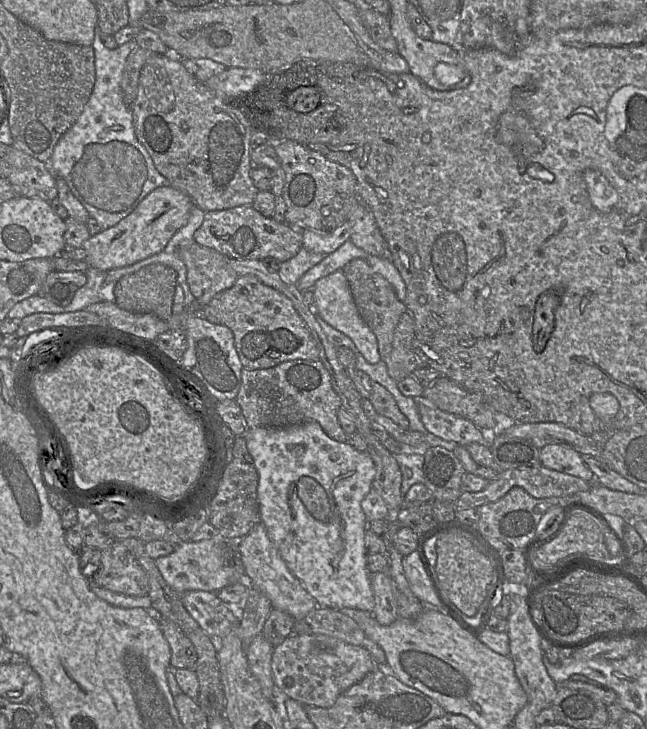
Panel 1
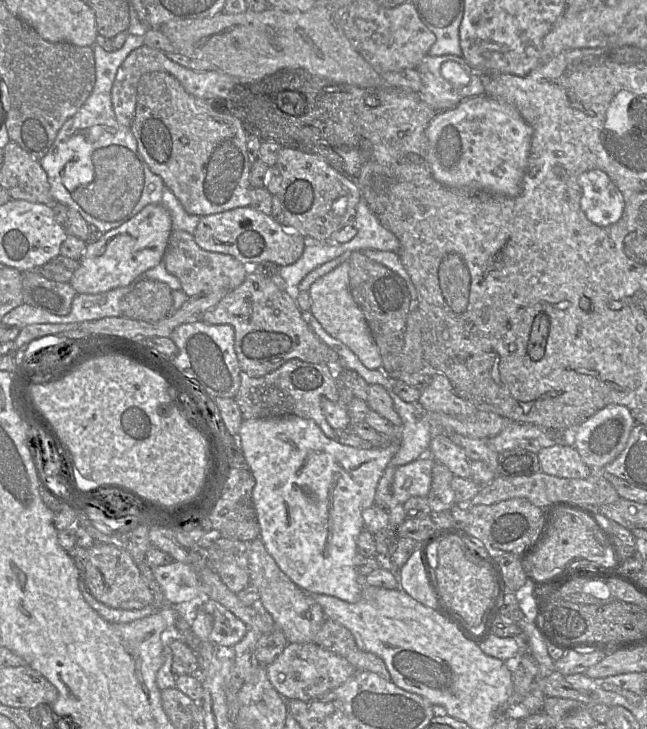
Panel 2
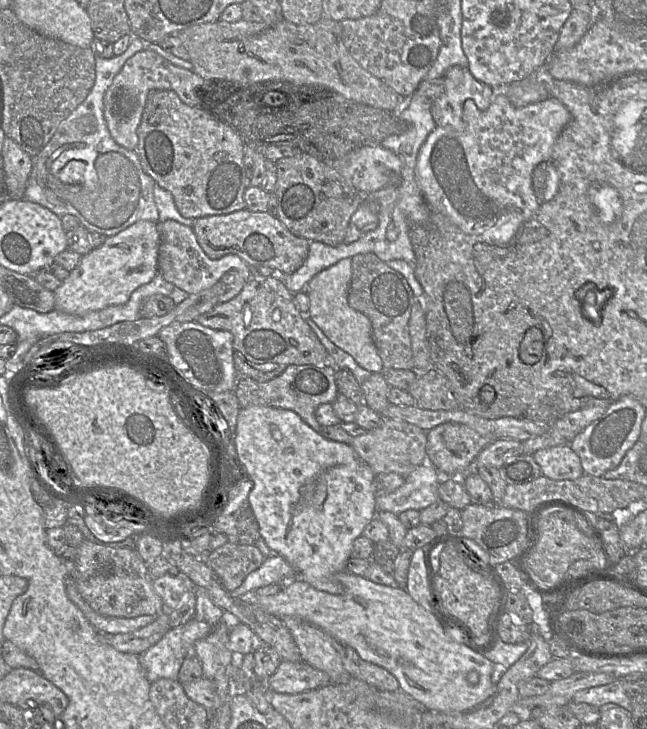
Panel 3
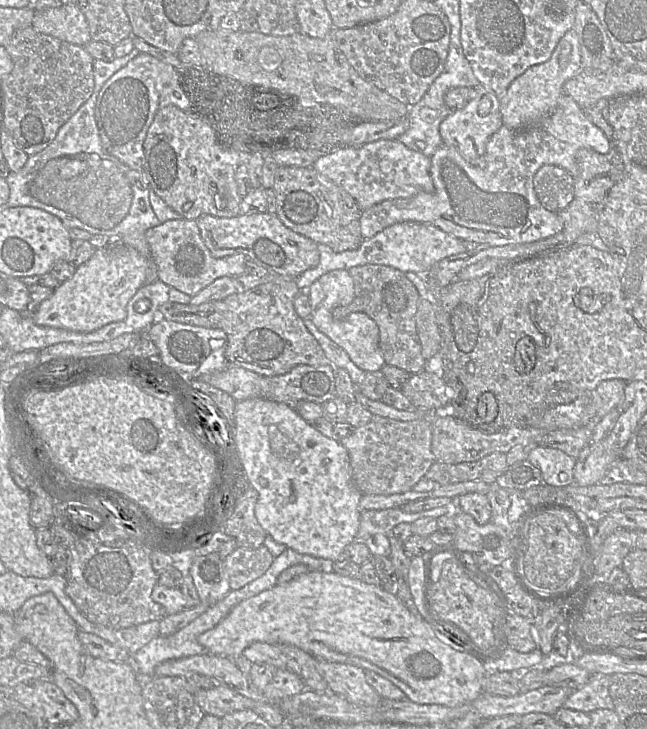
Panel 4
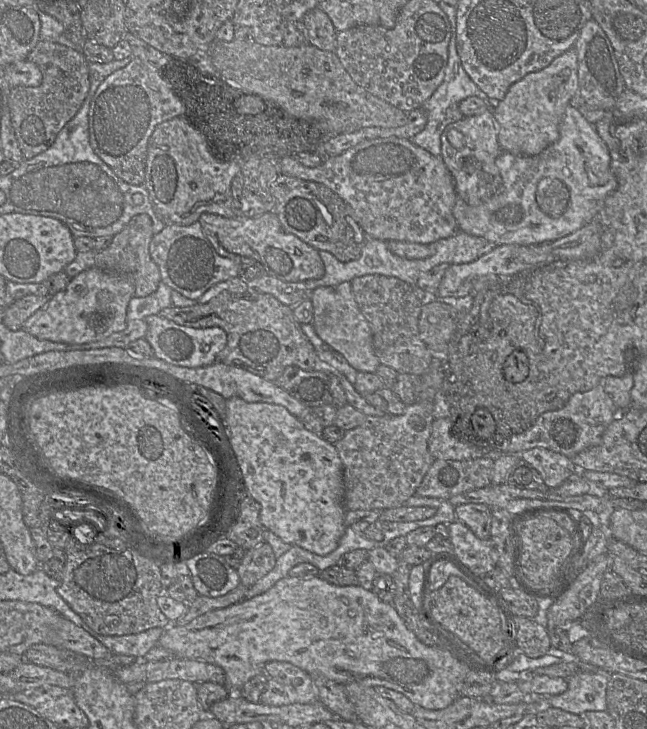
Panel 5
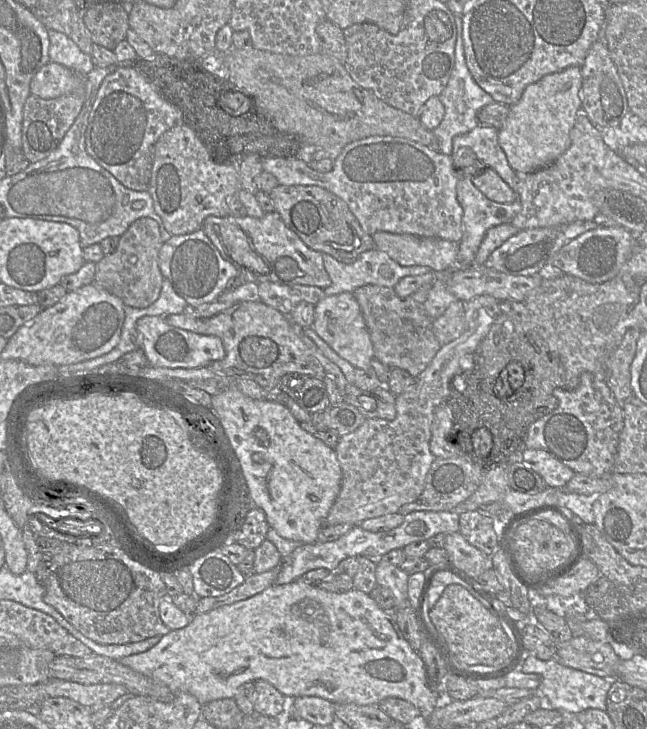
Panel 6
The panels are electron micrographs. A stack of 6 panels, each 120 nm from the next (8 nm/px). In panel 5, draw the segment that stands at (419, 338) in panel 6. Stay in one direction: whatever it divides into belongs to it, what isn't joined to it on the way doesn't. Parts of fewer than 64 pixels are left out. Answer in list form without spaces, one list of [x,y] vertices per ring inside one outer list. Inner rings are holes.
[[[365,275],[351,281],[352,294],[372,332],[374,353],[380,364],[398,373],[421,376],[434,360],[434,354],[422,341],[418,321],[423,302],[410,284],[391,276]]]

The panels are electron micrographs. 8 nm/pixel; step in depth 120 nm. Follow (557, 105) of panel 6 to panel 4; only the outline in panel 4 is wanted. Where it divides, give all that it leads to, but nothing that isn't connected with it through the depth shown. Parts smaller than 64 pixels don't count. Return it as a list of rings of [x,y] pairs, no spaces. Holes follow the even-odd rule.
[[[572,28],[562,36],[547,61],[528,68],[511,82],[503,95],[499,95],[503,125],[511,130],[522,130],[546,119],[554,112],[563,95],[564,84],[580,71],[580,43],[575,28]]]

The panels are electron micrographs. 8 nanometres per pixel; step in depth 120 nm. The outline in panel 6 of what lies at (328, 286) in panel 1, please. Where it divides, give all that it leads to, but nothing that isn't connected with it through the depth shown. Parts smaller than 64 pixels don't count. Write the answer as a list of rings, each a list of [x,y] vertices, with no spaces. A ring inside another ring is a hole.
[[[344,292],[326,296],[319,301],[315,305],[312,328],[334,352],[354,368],[371,369],[371,361],[374,359],[373,345],[360,306],[353,293]]]

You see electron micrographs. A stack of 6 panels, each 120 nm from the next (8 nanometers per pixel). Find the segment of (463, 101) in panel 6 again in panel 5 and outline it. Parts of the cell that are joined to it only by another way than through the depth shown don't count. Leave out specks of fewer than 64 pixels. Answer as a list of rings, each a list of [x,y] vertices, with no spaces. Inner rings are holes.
[[[443,1],[439,2],[439,7],[447,15],[451,26],[451,38],[448,45],[448,63],[446,66],[445,76],[442,83],[435,92],[428,98],[420,108],[427,115],[427,124],[425,128],[412,137],[410,140],[415,145],[425,149],[434,156],[441,155],[441,134],[444,129],[451,123],[461,120],[464,115],[459,109],[462,100],[470,96],[485,98],[485,93],[471,80],[464,70],[461,59],[457,51],[457,10],[456,7],[448,5]]]

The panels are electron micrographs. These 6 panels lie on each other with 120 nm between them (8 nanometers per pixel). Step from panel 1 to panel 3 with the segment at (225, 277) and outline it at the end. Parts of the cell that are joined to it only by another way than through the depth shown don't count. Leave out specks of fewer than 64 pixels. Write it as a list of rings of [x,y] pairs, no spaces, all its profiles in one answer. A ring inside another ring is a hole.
[[[167,220],[158,222],[157,230],[160,236],[158,273],[189,295],[213,287],[228,271],[237,271],[246,281],[251,278],[249,266],[237,255],[228,254],[219,259],[210,259],[199,245],[193,227]]]

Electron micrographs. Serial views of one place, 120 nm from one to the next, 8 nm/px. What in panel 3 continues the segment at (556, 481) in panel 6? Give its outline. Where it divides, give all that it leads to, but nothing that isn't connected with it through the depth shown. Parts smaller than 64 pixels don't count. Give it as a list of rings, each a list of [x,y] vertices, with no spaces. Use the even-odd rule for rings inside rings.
[[[568,444],[539,449],[532,456],[547,478],[572,480],[584,474],[578,455]]]

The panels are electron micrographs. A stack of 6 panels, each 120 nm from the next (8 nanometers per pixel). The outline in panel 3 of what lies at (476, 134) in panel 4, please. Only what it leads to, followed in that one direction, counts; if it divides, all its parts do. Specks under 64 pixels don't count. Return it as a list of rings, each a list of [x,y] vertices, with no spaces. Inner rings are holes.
[[[453,66],[443,76],[445,90],[442,95],[433,100],[431,114],[437,126],[452,127],[456,130],[464,130],[463,105],[467,99],[474,100],[480,111],[486,110],[495,97],[497,90],[490,85],[476,79],[467,67]]]

